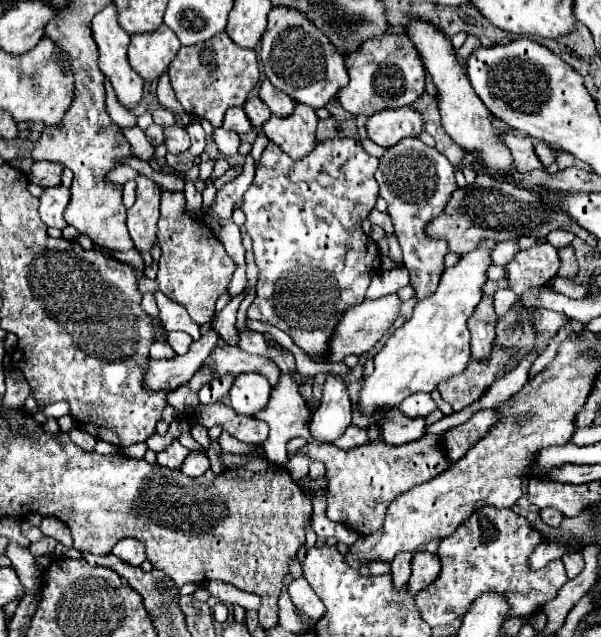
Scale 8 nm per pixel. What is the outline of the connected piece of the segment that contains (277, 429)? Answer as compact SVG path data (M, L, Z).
M290 352L282 354L282 358L272 358L276 362L276 366L280 368L281 377L279 383L273 388L270 400L266 406L266 410L262 414L258 414L258 418L266 420L266 424L269 426L269 435L264 444L261 446L264 448L266 459L272 464L278 464L278 466L285 466L288 462L288 454L286 445L288 440L292 436L302 436L302 438L308 438L308 424L310 424L310 412L308 412L308 406L306 406L306 400L300 396L299 386L292 379L292 374L296 372L296 364L294 364L294 356Z

